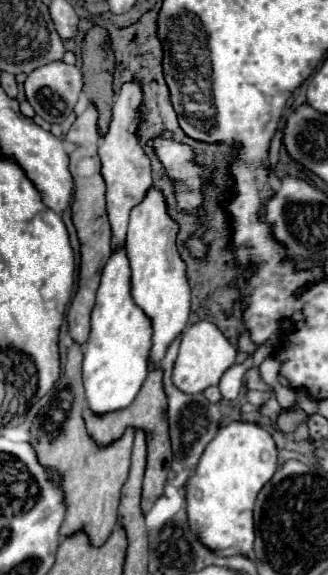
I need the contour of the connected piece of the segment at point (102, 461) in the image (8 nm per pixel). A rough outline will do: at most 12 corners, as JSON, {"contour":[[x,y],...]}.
{"contour":[[82,345],[32,421],[38,461],[64,475],[62,535],[102,545],[118,523],[134,427],[86,431]]}

